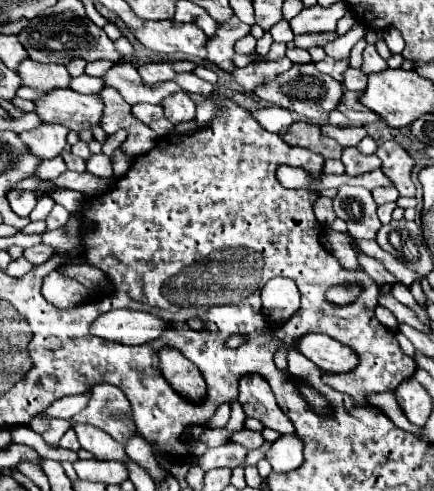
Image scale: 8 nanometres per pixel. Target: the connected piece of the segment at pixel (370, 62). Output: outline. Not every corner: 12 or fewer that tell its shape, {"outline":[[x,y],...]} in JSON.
{"outline":[[374,47],[364,49],[364,73],[388,69]]}

